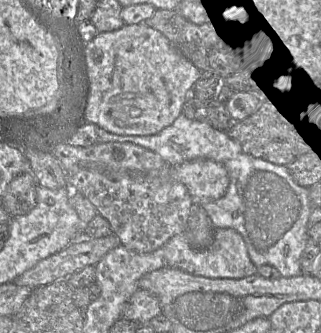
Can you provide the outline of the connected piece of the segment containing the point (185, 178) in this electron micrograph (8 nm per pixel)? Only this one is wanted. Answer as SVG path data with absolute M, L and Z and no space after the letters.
M197 158L173 165L170 176L186 186L195 205L221 198L229 186L226 168L210 159Z

